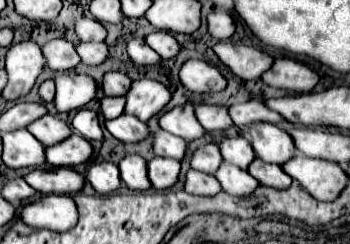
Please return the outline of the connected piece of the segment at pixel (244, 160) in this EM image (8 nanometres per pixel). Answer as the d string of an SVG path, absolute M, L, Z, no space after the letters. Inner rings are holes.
M242 136L238 138L222 138L220 142L220 152L222 152L222 158L226 162L232 162L236 166L240 166L242 170L248 168L248 164L254 160L254 150L250 146L250 142Z

